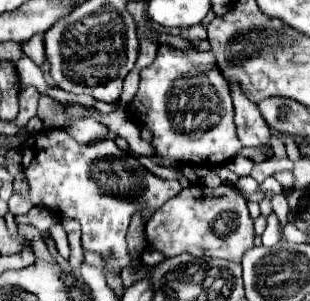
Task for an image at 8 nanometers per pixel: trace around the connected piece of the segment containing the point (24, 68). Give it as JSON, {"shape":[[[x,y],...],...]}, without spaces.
{"shape":[[[24,53],[16,62],[16,70],[20,83],[23,87],[34,86],[40,94],[47,94],[60,102],[80,102],[80,104],[96,106],[100,112],[104,113],[114,111],[111,104],[96,101],[91,96],[88,97],[88,95],[85,94],[70,94],[70,92],[60,90],[57,87],[50,87],[45,81],[44,74],[41,69]]]}

